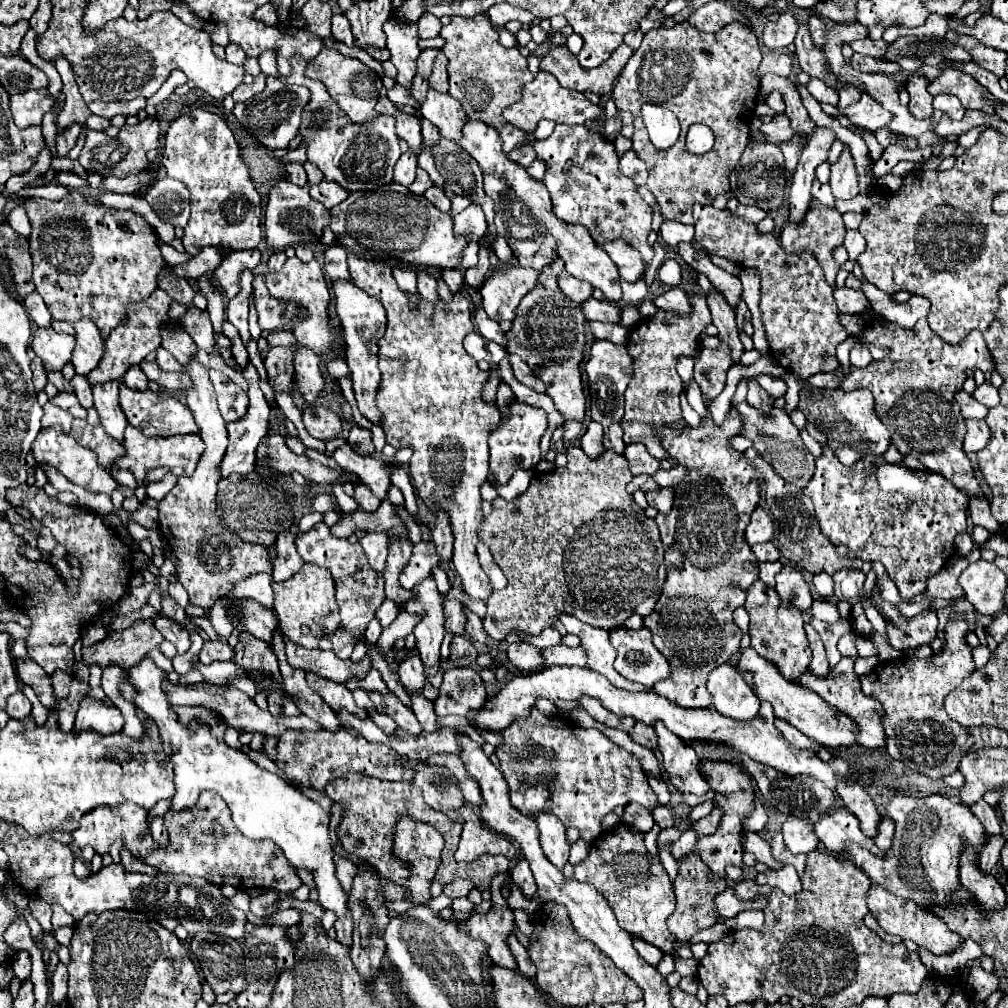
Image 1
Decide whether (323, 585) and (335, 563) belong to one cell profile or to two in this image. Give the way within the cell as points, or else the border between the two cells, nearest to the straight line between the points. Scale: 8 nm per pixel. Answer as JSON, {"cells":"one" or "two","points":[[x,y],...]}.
{"cells":"two","points":[[304,563],[311,563],[328,569],[335,583],[335,598],[340,614],[340,626],[335,631],[322,635],[319,648]]}

